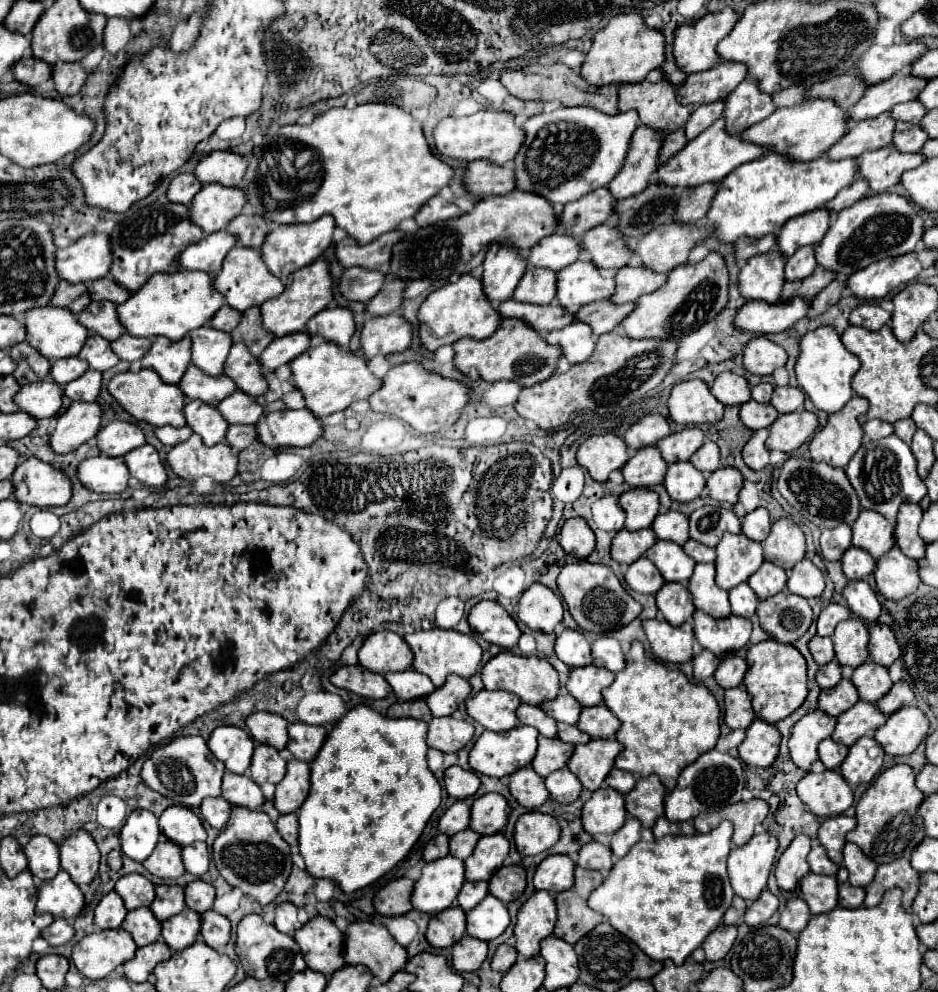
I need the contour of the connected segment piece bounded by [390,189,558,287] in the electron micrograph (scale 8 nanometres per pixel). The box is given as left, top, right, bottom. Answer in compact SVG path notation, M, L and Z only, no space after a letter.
M510 191L498 197L484 197L476 207L454 221L444 221L442 225L430 225L418 233L406 233L406 241L394 245L394 257L390 261L390 273L412 281L420 277L430 277L436 287L444 285L450 279L450 269L464 273L468 261L478 255L482 249L488 249L492 243L506 243L526 253L544 237L554 235L558 229L558 213L542 195Z

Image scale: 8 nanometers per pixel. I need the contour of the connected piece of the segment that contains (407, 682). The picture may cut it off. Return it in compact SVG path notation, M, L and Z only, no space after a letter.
M414 669L386 673L384 679L392 687L398 701L412 701L412 699L418 699L418 697L426 697L436 689L426 675L422 675Z

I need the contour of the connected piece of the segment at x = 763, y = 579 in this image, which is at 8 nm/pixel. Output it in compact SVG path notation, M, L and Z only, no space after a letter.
M766 561L754 575L750 575L748 585L758 599L768 599L786 587L786 571Z

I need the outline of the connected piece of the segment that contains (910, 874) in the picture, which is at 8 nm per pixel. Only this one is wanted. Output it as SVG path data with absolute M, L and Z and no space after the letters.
M896 859L892 863L884 863L878 867L874 881L866 887L864 907L874 907L882 899L884 891L890 887L902 889L902 907L910 909L916 893L918 893L918 877L920 873L912 869L908 859Z

